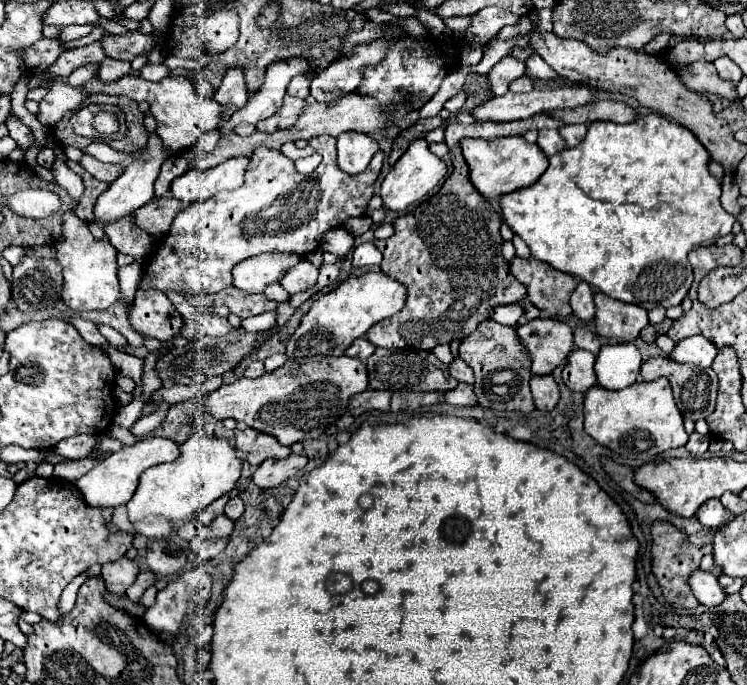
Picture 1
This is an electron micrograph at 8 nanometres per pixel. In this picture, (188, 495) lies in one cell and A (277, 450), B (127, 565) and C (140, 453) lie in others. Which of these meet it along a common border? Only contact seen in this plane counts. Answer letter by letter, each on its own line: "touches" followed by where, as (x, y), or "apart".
A: touches (240, 451)
B: apart
C: touches (152, 466)

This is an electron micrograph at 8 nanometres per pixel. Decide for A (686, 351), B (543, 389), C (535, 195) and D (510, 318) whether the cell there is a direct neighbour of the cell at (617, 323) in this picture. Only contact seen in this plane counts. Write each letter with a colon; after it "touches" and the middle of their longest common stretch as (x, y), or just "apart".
A: apart
B: apart
C: touches (620, 300)
D: apart

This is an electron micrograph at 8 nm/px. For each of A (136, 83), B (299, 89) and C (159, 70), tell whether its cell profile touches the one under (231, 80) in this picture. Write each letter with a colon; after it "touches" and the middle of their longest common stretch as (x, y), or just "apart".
A: touches (220, 105)
B: apart
C: apart

